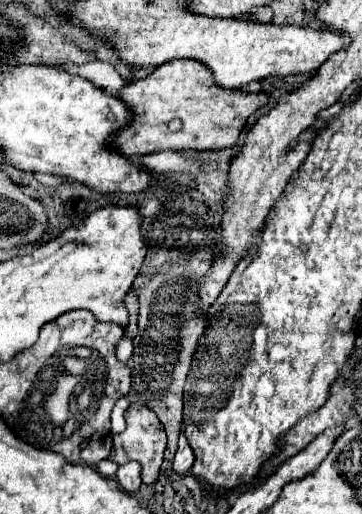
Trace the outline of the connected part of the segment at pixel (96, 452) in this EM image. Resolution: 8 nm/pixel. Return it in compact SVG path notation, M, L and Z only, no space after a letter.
M111 437L89 441L87 447L81 451L81 459L87 465L97 465L101 459L107 459L109 451L111 451Z

